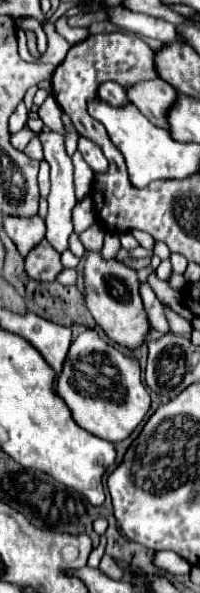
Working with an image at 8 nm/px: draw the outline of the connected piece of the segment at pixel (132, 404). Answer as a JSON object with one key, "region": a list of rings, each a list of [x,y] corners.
{"region":[[[93,329],[83,331],[71,343],[63,371],[55,377],[53,389],[55,395],[71,409],[79,427],[111,443],[127,439],[143,421],[151,405],[151,397],[141,383],[139,363],[131,355],[107,345]]]}

